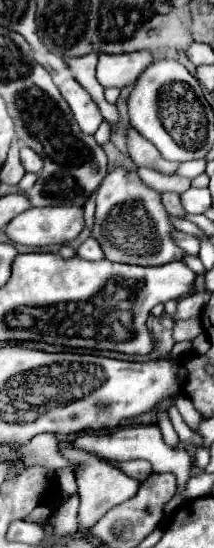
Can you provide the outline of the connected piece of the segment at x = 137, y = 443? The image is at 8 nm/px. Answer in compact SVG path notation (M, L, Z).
M157 424L124 426L114 430L112 434L80 434L72 440L72 444L78 450L90 452L106 462L112 462L112 464L120 464L120 462L128 462L128 460L146 460L152 464L152 472L156 472L156 474L158 472L176 472L177 483L181 485L181 495L176 495L175 499L165 505L165 515L173 514L186 501L182 494L188 482L190 468L192 468L192 456L182 448L166 446Z

